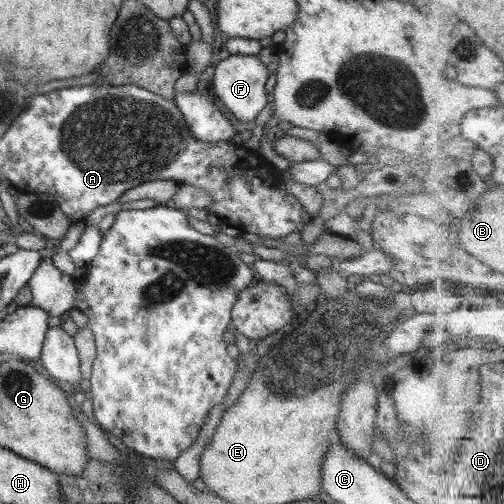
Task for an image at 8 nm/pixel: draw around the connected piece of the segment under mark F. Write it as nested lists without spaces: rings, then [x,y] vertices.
[[[233,54],[215,63],[214,70],[213,92],[215,96],[237,122],[253,125],[257,112],[265,108],[267,104],[267,96],[265,96],[265,80],[269,76],[267,68],[259,61],[257,55]]]

